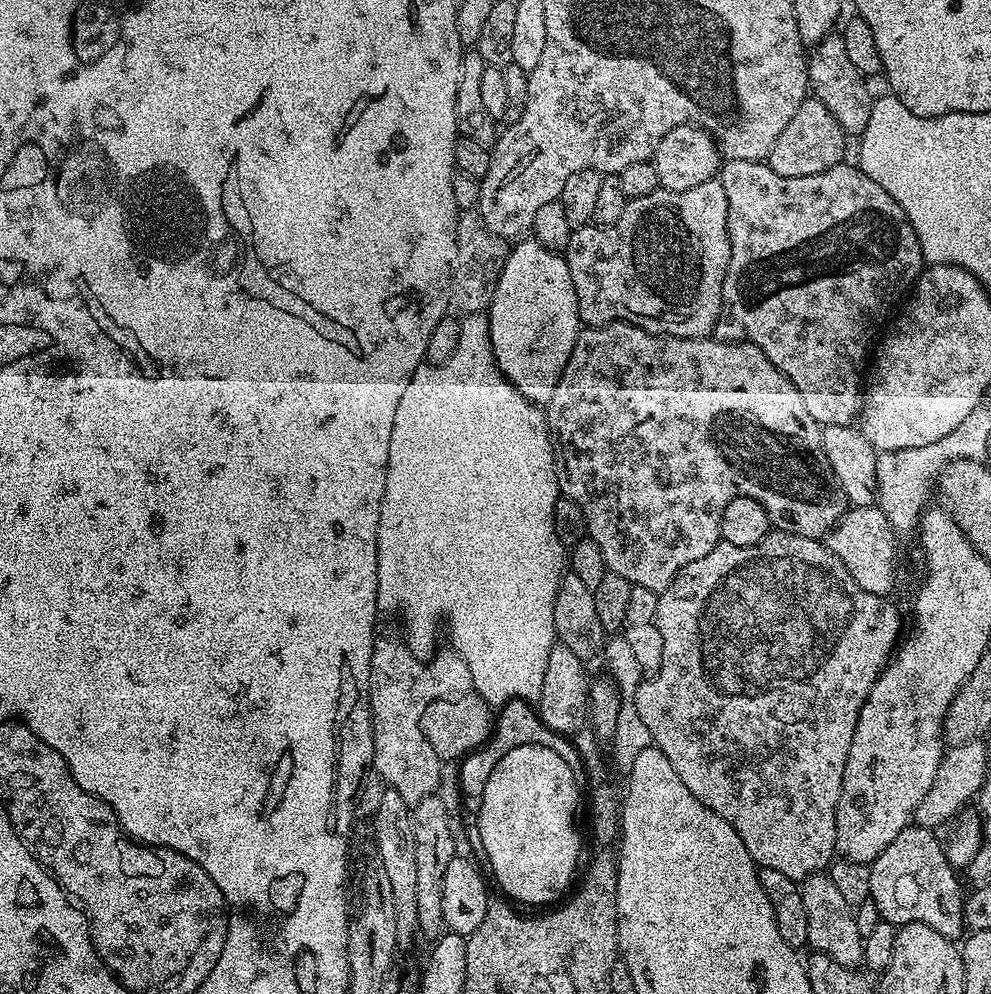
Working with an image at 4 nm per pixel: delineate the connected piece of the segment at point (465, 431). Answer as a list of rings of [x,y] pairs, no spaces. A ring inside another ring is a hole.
[[[469,312],[459,317],[460,321],[460,345],[446,358],[446,362],[441,364],[423,363],[414,370],[414,378],[410,378],[410,383],[402,393],[402,399],[398,401],[398,410],[394,414],[394,430],[390,430],[390,454],[388,455],[388,469],[386,470],[386,490],[382,494],[382,506],[380,507],[380,517],[378,518],[378,534],[376,535],[376,549],[378,550],[378,590],[376,591],[376,607],[381,613],[397,612],[400,620],[404,623],[403,635],[406,637],[406,643],[413,652],[417,654],[428,654],[437,647],[436,631],[440,628],[443,620],[448,620],[448,636],[452,639],[451,647],[457,652],[463,660],[470,666],[472,675],[472,687],[475,695],[481,696],[489,706],[499,706],[505,704],[507,700],[526,700],[535,702],[540,699],[542,694],[542,677],[546,675],[546,658],[550,658],[550,650],[557,644],[556,627],[554,626],[554,598],[558,594],[560,578],[566,571],[566,549],[563,542],[558,538],[554,530],[554,506],[558,498],[562,495],[558,474],[556,473],[556,453],[554,451],[554,441],[552,435],[548,433],[548,417],[543,407],[537,406],[532,401],[527,400],[518,390],[509,382],[507,378],[500,373],[500,367],[496,365],[496,359],[492,353],[492,343],[490,342],[490,322],[487,315],[482,312]]]

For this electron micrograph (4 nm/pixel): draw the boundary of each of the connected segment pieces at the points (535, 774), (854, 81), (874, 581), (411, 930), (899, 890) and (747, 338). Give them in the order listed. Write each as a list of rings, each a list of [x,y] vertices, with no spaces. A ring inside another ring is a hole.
[[[531,744],[518,746],[510,754],[502,754],[502,762],[494,766],[486,790],[482,794],[482,806],[478,823],[482,834],[482,850],[486,850],[487,867],[492,868],[491,879],[505,892],[505,897],[524,904],[555,905],[560,895],[572,884],[576,863],[580,860],[580,832],[576,829],[576,803],[580,792],[576,789],[578,777],[546,746]]]
[[[833,34],[822,38],[822,42],[818,42],[811,49],[808,56],[808,82],[815,99],[821,100],[826,110],[830,110],[844,133],[859,134],[866,130],[874,96],[873,93],[868,93],[869,81],[860,76],[858,70],[854,70],[846,54],[843,35]]]
[[[878,506],[871,508],[849,507],[836,527],[827,537],[828,549],[846,566],[850,578],[862,586],[862,590],[870,590],[870,594],[887,597],[892,583],[896,580],[896,543],[898,537],[892,531],[886,514]]]
[[[385,787],[383,791],[380,801],[376,804],[376,813],[372,816],[372,832],[376,835],[375,855],[382,862],[382,870],[386,870],[386,878],[390,881],[390,895],[394,901],[394,919],[398,934],[396,946],[401,953],[404,953],[415,946],[420,931],[412,808],[402,798],[402,794],[398,794],[398,790]]]
[[[909,826],[870,865],[870,898],[881,920],[894,925],[925,924],[956,942],[965,935],[964,898],[957,869],[948,861],[945,845],[931,828]]]
[[[725,159],[718,173],[722,190],[726,190],[730,266],[726,270],[726,282],[722,286],[722,310],[714,329],[715,339],[753,344],[763,350],[766,358],[770,358],[770,362],[778,366],[781,374],[794,382],[798,394],[802,394],[802,402],[806,402],[806,410],[810,410],[810,418],[814,418],[821,426],[852,424],[859,417],[862,381],[866,376],[866,361],[870,356],[868,343],[872,340],[872,331],[888,311],[893,311],[892,303],[915,285],[926,267],[920,243],[914,234],[914,226],[910,226],[902,206],[898,206],[898,202],[894,202],[894,198],[890,198],[890,194],[886,194],[886,190],[882,190],[882,186],[878,186],[874,178],[867,176],[855,163],[848,163],[838,163],[830,170],[822,170],[822,174],[806,174],[806,178],[782,178],[782,174],[774,174],[774,170],[766,162]]]

